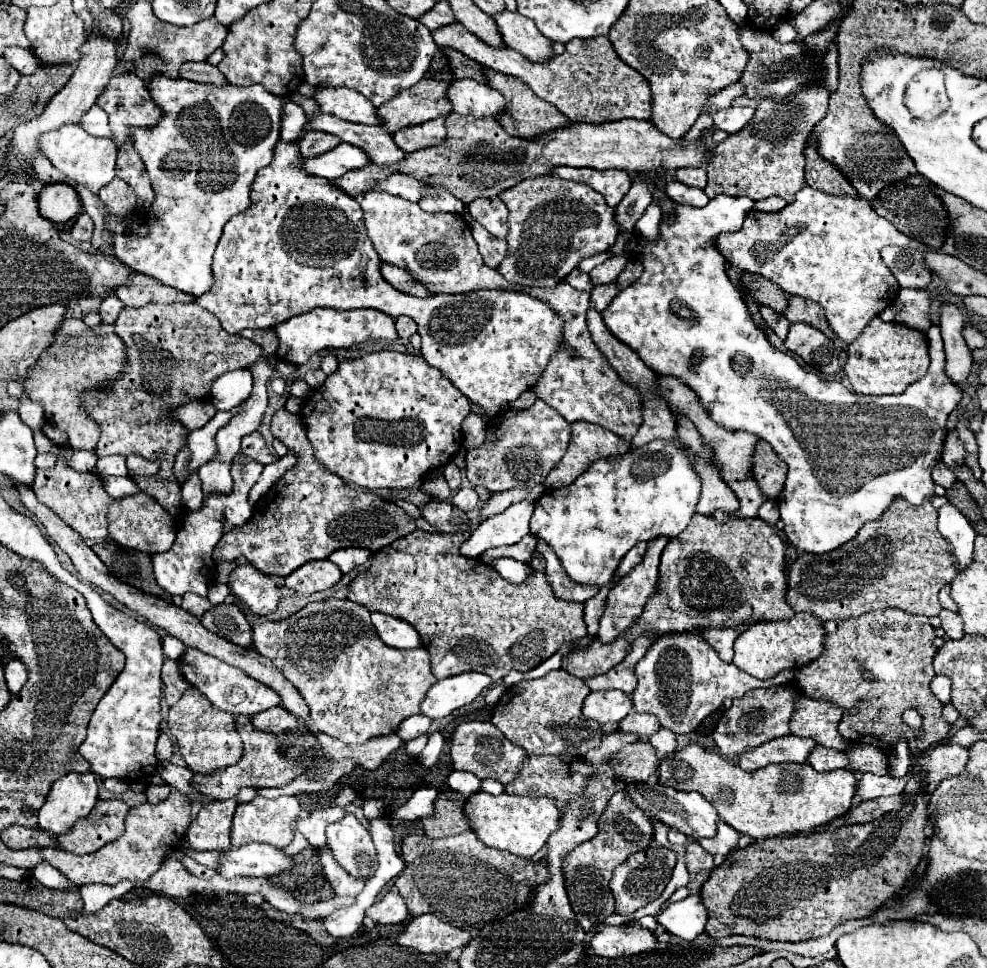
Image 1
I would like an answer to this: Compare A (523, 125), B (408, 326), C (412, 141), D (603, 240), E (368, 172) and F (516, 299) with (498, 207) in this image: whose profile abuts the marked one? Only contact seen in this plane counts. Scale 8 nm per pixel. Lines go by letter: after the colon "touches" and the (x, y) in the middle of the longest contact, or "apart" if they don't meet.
A: apart
B: apart
C: apart
D: touches (507, 214)
E: touches (483, 197)
F: apart

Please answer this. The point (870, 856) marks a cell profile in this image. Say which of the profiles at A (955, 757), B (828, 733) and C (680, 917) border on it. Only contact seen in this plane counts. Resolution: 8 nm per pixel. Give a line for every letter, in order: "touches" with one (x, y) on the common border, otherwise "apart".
A: touches (922, 774)
B: apart
C: touches (706, 910)

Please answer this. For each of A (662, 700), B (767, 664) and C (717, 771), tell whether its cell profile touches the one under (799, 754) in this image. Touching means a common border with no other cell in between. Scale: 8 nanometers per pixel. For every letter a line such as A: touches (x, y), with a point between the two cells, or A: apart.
A: apart
B: apart
C: touches (767, 765)

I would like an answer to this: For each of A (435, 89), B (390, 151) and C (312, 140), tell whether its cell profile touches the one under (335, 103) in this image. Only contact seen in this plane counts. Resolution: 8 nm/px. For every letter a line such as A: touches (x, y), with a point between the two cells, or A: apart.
A: touches (379, 116)
B: touches (348, 121)
C: apart

